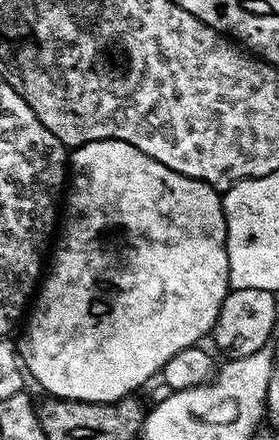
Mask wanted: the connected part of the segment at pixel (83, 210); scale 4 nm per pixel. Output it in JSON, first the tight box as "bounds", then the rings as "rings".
{"bounds":[18,137,230,403],"rings":[[[107,137],[101,141],[84,141],[83,143],[80,143],[80,146],[78,146],[76,150],[74,148],[71,150],[70,176],[67,178],[66,185],[66,200],[62,205],[62,220],[58,225],[58,236],[55,238],[54,248],[51,250],[50,260],[46,265],[46,272],[43,274],[42,280],[39,282],[38,288],[34,294],[34,300],[31,302],[31,312],[29,312],[26,317],[28,326],[24,329],[24,338],[22,338],[21,341],[18,341],[19,360],[22,362],[27,376],[29,378],[32,376],[33,379],[36,380],[46,392],[48,392],[45,394],[47,394],[49,398],[60,397],[64,401],[85,401],[86,403],[110,403],[111,401],[122,401],[125,397],[133,396],[133,394],[137,392],[135,389],[138,388],[139,385],[146,384],[155,373],[157,376],[157,374],[163,370],[165,363],[170,359],[174,359],[174,355],[178,355],[178,351],[199,346],[201,342],[203,342],[200,340],[202,340],[203,337],[207,338],[209,334],[211,334],[212,328],[216,326],[218,311],[222,307],[222,303],[230,291],[230,286],[228,284],[228,252],[226,251],[226,219],[224,218],[224,202],[221,194],[217,192],[213,186],[205,183],[205,181],[190,179],[178,171],[170,171],[170,167],[166,167],[162,163],[150,159],[150,155],[138,151],[138,147],[134,147],[130,143],[119,141],[113,137]]]}

